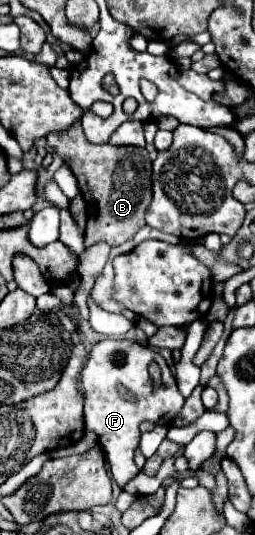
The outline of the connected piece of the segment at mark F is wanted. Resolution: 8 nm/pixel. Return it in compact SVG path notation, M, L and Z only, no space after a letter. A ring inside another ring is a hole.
M100 340L90 352L82 368L82 394L84 394L84 428L92 430L98 436L98 442L106 454L114 480L124 488L128 480L138 474L134 457L140 442L140 424L144 420L160 426L172 426L174 416L184 406L184 398L176 386L176 380L170 374L166 360L148 346L142 346L132 340ZM114 354L124 354L124 364L114 364ZM150 362L156 362L162 370L162 386L154 386L152 376L148 374ZM118 386L130 390L136 400L122 400L118 396Z

